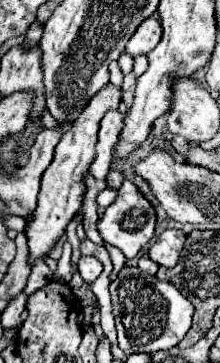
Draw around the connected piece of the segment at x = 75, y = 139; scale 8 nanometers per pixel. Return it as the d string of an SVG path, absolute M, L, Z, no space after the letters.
M109 83L105 85L89 103L87 109L79 115L79 119L73 121L71 129L61 137L59 145L55 147L53 163L47 167L41 179L41 191L39 191L39 205L33 213L33 221L27 227L27 239L29 239L29 261L33 263L37 257L47 255L55 241L63 235L65 227L73 219L73 215L79 211L83 203L83 173L89 173L91 163L95 161L95 145L97 145L97 131L99 121L103 119L105 111L117 109L121 103L121 87Z

